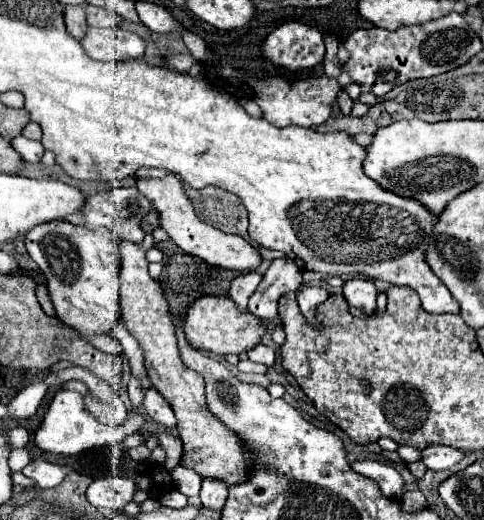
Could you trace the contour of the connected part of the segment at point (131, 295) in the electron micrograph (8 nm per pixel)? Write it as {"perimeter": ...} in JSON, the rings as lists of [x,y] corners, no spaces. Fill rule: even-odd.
{"perimeter":[[[148,233],[140,245],[117,241],[121,253],[121,271],[119,271],[119,303],[121,317],[127,325],[127,331],[139,341],[145,355],[145,371],[151,379],[151,385],[165,397],[177,417],[177,431],[183,441],[181,463],[187,469],[197,471],[201,477],[219,479],[227,485],[237,485],[247,477],[247,449],[241,439],[227,429],[219,419],[209,413],[205,403],[205,385],[199,373],[187,369],[179,357],[179,347],[175,345],[175,321],[169,313],[167,299],[157,281],[151,279],[148,261],[145,261],[145,249],[154,246],[154,238]]]}

